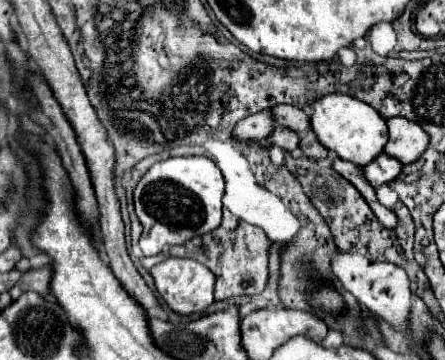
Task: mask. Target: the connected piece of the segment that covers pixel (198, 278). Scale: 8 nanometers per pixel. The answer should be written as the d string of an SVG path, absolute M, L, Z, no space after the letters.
M170 256L168 260L156 264L150 272L156 282L156 290L176 314L204 312L214 302L214 274L204 264L198 264L196 260Z

